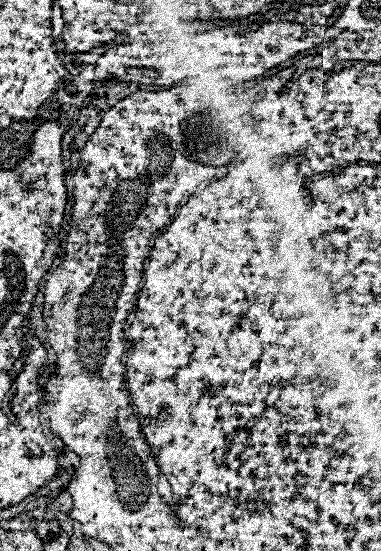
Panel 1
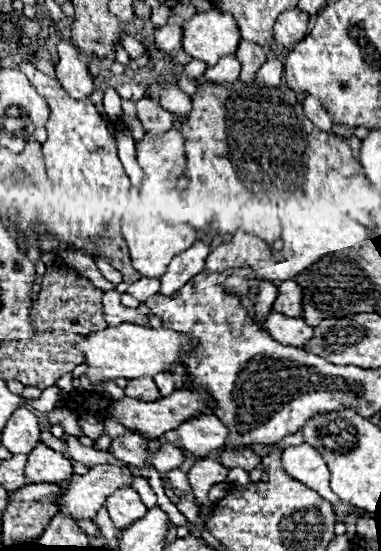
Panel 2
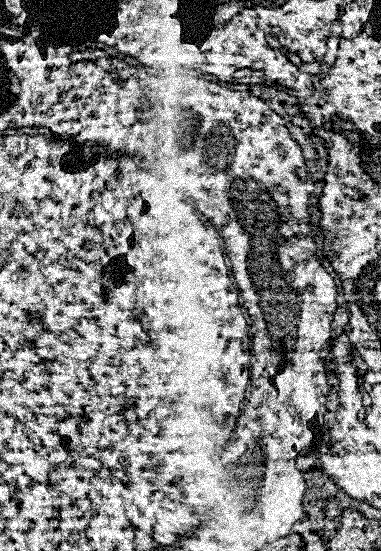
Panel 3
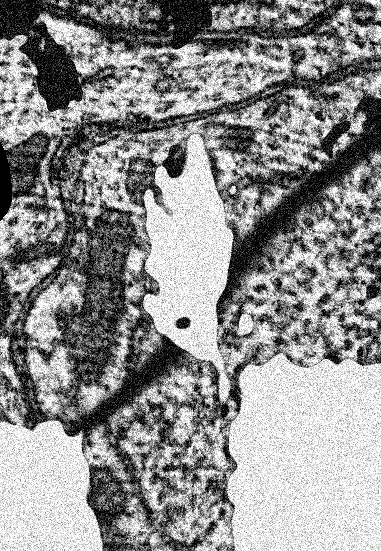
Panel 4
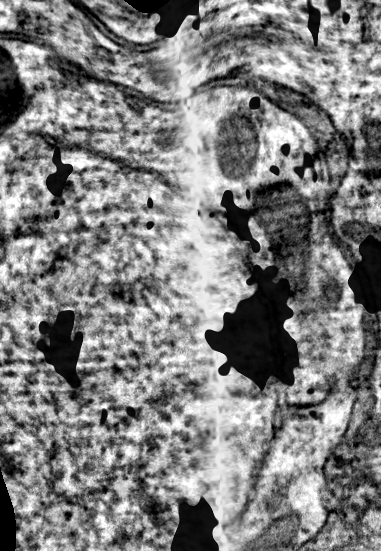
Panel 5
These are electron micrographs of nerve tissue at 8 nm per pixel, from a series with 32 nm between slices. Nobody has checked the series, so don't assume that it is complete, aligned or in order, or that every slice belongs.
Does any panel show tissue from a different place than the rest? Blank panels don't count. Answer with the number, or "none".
2

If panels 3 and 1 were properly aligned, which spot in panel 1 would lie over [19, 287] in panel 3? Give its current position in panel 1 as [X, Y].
[355, 321]

